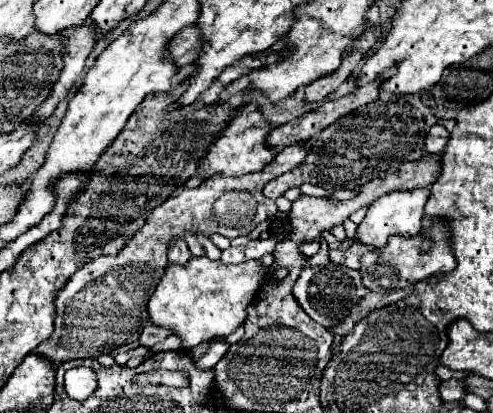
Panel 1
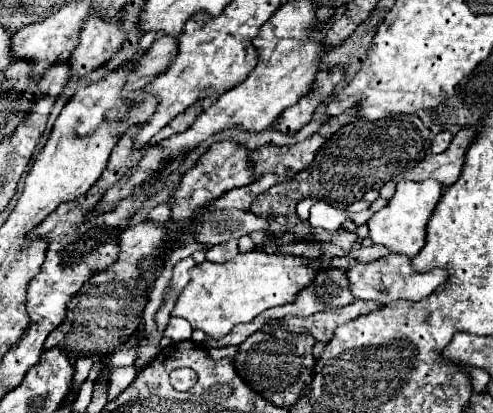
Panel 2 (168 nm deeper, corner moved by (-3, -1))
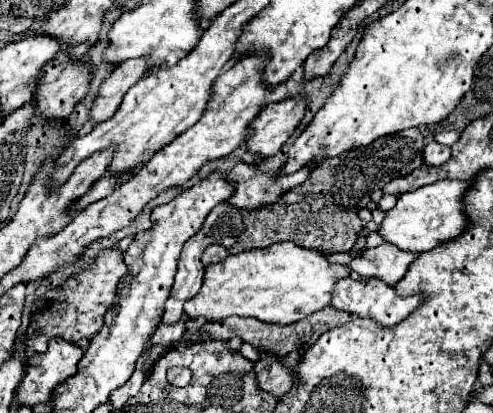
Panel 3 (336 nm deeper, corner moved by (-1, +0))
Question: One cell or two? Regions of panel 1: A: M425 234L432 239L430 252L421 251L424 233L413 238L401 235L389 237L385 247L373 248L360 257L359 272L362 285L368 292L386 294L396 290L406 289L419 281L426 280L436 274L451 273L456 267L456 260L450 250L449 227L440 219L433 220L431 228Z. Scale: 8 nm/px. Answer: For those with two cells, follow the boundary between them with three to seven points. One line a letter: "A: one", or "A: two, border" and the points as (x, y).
A: one

